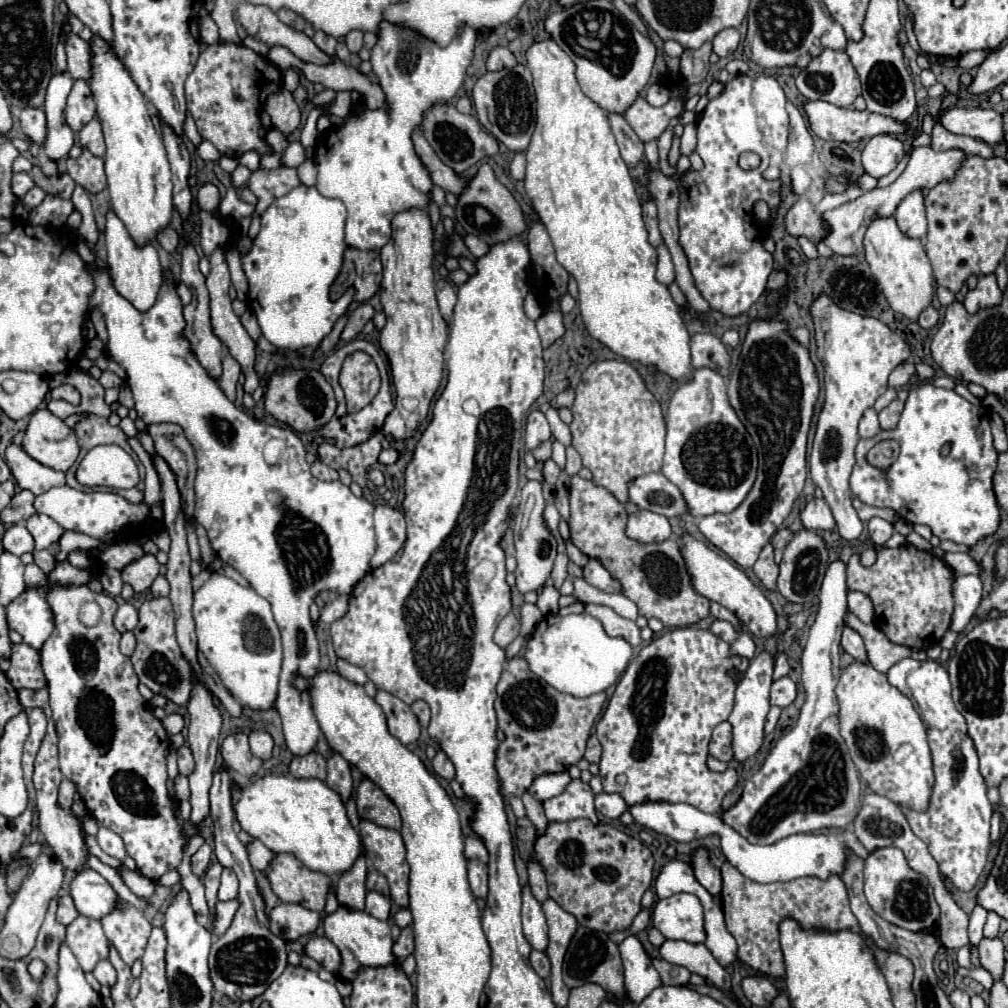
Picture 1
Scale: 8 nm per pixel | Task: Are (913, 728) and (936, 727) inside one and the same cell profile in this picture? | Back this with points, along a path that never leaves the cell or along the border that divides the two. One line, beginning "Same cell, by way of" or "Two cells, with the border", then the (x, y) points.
Two cells, with the border (888, 680), (891, 686), (902, 691), (904, 695), (907, 695), (914, 701), (917, 712), (923, 719), (932, 754), (935, 782)

